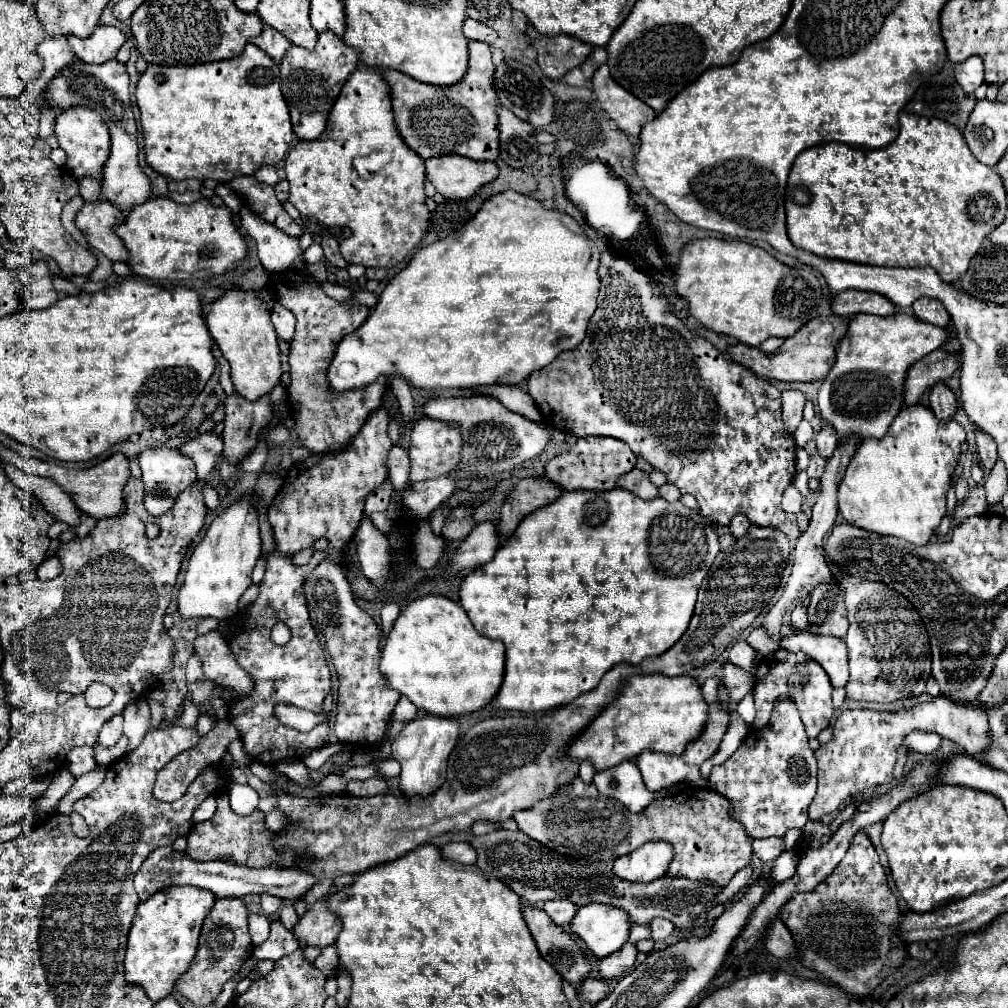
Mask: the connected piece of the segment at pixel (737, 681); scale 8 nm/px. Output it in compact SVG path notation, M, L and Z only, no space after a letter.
M729 662L723 666L723 672L725 672L725 678L723 678L723 684L729 692L729 704L731 704L731 712L737 710L737 704L751 692L753 688L753 676L751 674L745 674L741 668L735 668L731 666Z

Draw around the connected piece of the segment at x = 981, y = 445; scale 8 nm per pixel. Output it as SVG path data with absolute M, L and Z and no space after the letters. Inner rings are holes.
M979 430L975 434L977 434L977 452L981 458L981 464L985 470L991 470L997 462L997 446L989 434L979 432Z

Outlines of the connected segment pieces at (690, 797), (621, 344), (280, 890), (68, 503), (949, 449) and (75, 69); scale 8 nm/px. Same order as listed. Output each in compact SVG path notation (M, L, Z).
M575 776L537 806L515 812L513 820L529 838L571 858L615 860L649 840L667 840L675 844L675 860L667 872L669 876L711 880L719 882L719 886L727 886L733 874L745 868L753 856L753 840L743 832L743 826L729 816L727 800L715 796L709 788L697 786L687 786L667 800L651 804L651 808L631 814L617 800L601 796L593 782L587 784Z
M623 260L623 268L609 268L609 274L605 274L601 278L601 292L599 292L597 302L599 302L599 306L589 320L585 340L575 350L561 352L549 366L533 372L527 380L529 394L537 402L543 422L555 430L561 430L567 434L577 434L579 438L611 436L611 438L623 440L625 444L629 444L629 448L633 450L635 456L645 458L655 470L661 470L667 476L667 482L675 484L683 494L693 494L699 502L701 516L705 516L713 524L727 526L735 514L745 514L751 520L751 524L755 524L755 526L779 528L785 522L785 512L781 508L781 494L793 482L793 476L795 476L795 440L791 434L785 434L785 428L783 428L781 392L771 382L757 378L749 368L743 368L741 364L733 362L731 358L725 358L725 354L721 354L705 338L691 334L687 330L685 322L667 310L667 298L665 298L663 290L657 288L651 282L651 278L647 278L643 272L635 270L635 266L629 264L627 260Z
M163 846L157 848L155 852L151 852L151 856L143 862L143 866L139 868L139 872L135 874L135 892L139 896L141 902L145 902L151 894L161 892L167 886L197 886L197 888L207 888L209 892L213 892L215 896L247 896L247 894L271 894L271 896L279 896L279 898L287 898L287 900L295 900L299 896L303 896L313 884L317 884L317 878L311 876L307 870L299 870L299 868L287 868L287 870L279 870L279 868L247 868L247 866L239 866L239 864L227 864L227 862L195 862L191 860L185 852L175 852L171 846Z
M5 464L5 472L7 472L7 476L11 478L13 484L37 494L37 498L41 500L45 510L49 514L53 514L57 520L61 520L61 522L65 522L69 526L79 526L81 518L79 518L75 502L53 480L45 480L41 476L25 474L13 464Z
M903 406L903 412L899 412L899 416L893 420L883 440L867 438L859 444L839 484L839 512L851 526L881 536L895 536L915 546L925 546L931 540L933 532L939 528L941 518L947 514L945 496L951 486L951 476L955 472L957 460L961 456L959 446L963 442L965 430L955 420L935 420L935 416L931 416L931 410L925 406Z
M75 60L75 64L67 68L67 72L63 72L63 76L55 80L55 84L51 84L51 100L59 104L59 110L83 104L95 112L101 112L109 130L113 132L113 154L109 154L101 174L101 194L107 202L115 206L133 208L153 196L151 180L139 166L137 124L133 118L131 98L129 98L129 74L123 64L111 60L107 64L95 66L95 64L81 64L81 60Z

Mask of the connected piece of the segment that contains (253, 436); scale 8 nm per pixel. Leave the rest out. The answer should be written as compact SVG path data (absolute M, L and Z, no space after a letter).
M233 394L225 398L225 412L223 456L233 466L239 466L257 444L259 432L271 422L271 402L269 396L263 396L257 402L247 402L239 398L239 394Z

